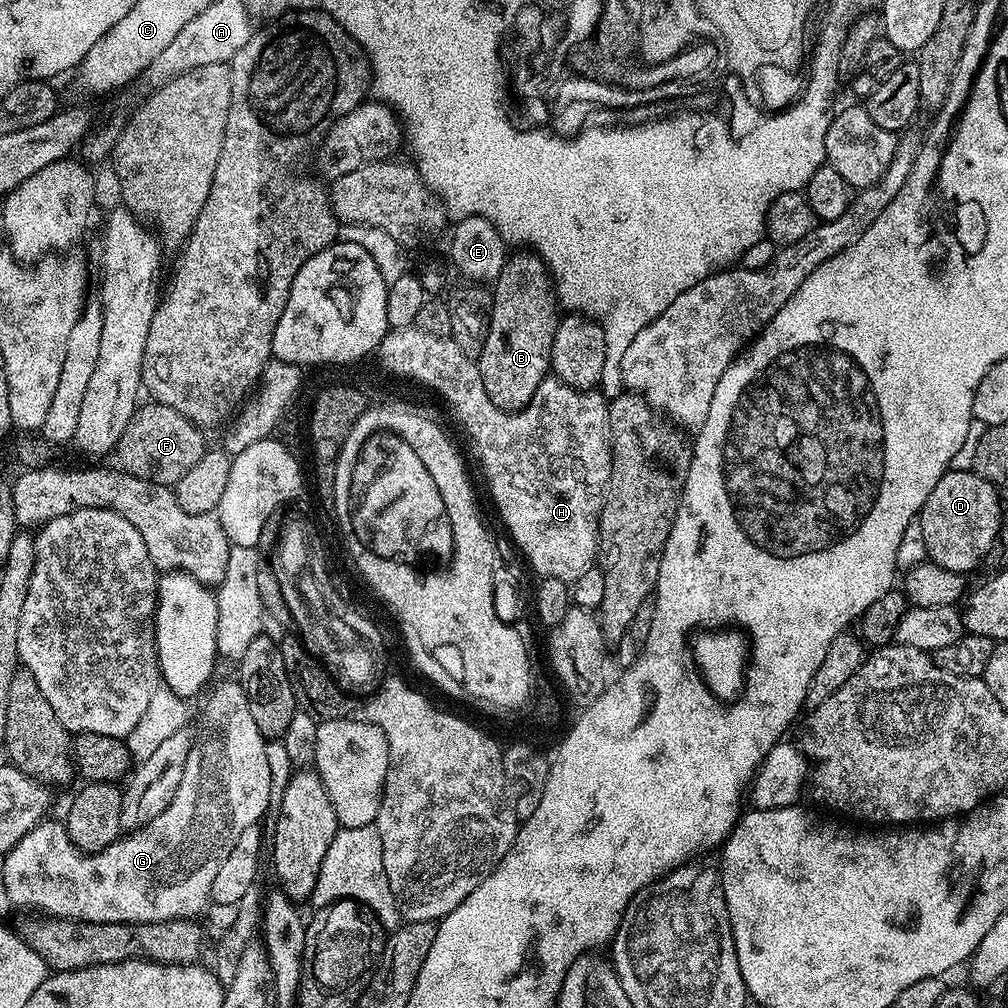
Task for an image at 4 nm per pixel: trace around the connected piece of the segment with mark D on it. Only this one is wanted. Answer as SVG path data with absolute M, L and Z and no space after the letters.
M949 470L930 490L930 498L922 506L918 523L922 526L922 538L926 542L927 559L946 570L965 574L987 557L998 543L1000 534L1001 493L986 478L977 476L971 470L956 472Z

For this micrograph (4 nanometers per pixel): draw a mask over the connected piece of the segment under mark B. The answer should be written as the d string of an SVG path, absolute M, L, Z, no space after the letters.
M521 251L521 256L509 255L502 266L502 274L494 281L491 289L492 313L490 326L486 334L486 346L482 346L482 354L478 358L482 386L486 386L486 394L490 394L490 402L504 412L521 412L534 398L538 386L549 379L552 366L552 343L558 323L558 297L554 291L554 283L549 275L548 267L539 256L531 251Z

